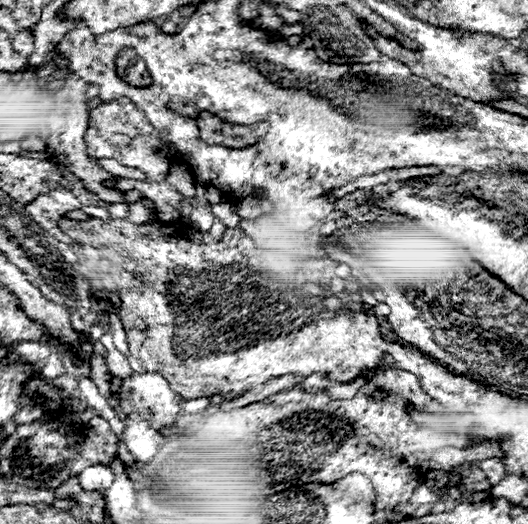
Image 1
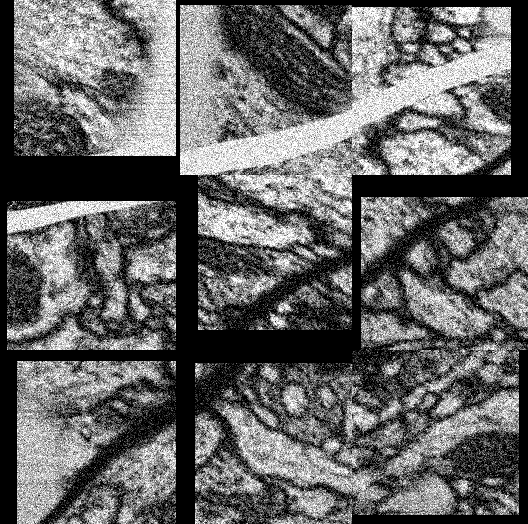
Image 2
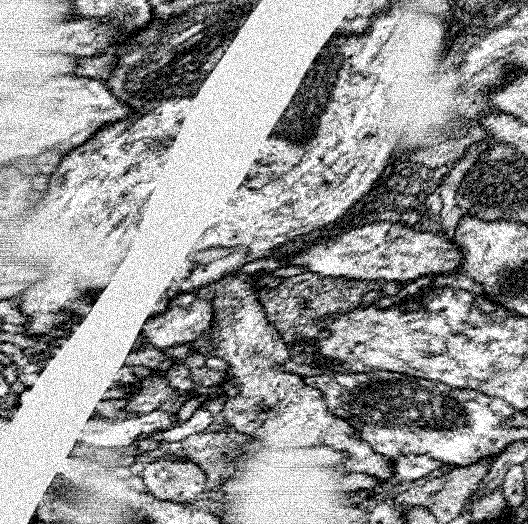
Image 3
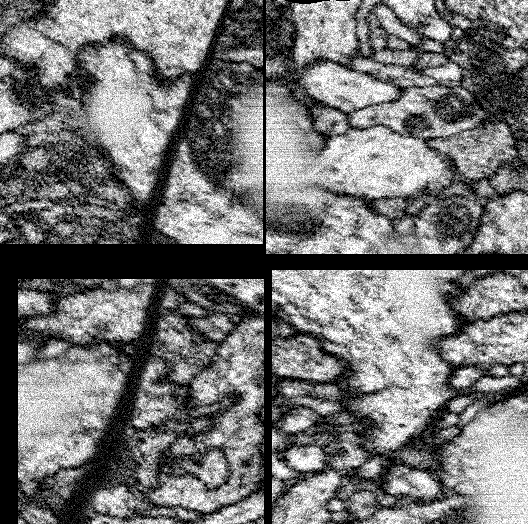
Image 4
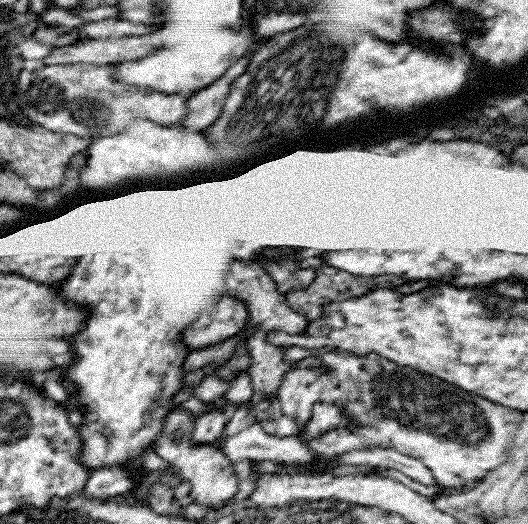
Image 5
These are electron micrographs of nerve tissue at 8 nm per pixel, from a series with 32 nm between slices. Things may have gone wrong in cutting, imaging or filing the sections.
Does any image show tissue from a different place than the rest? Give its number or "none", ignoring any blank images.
1

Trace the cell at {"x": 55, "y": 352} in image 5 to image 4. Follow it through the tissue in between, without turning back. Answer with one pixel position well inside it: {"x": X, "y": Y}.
{"x": 465, "y": 377}

